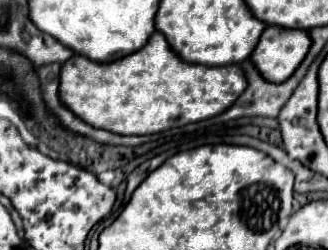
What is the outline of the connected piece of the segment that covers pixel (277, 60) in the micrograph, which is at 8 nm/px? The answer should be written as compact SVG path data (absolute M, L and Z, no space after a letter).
M267 26L251 54L251 62L267 82L285 82L305 58L309 46L307 32Z

